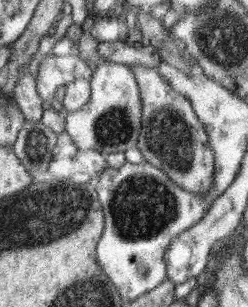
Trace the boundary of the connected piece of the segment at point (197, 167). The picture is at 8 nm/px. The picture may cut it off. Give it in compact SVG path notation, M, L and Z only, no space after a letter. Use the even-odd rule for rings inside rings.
M138 64L128 65L136 74L140 84L140 98L143 108L143 128L140 129L140 140L137 146L143 154L144 162L160 167L172 181L182 189L206 195L212 189L215 180L215 153L212 150L208 130L192 107L192 102L180 91L172 89L168 81L160 75L158 67L146 68Z

